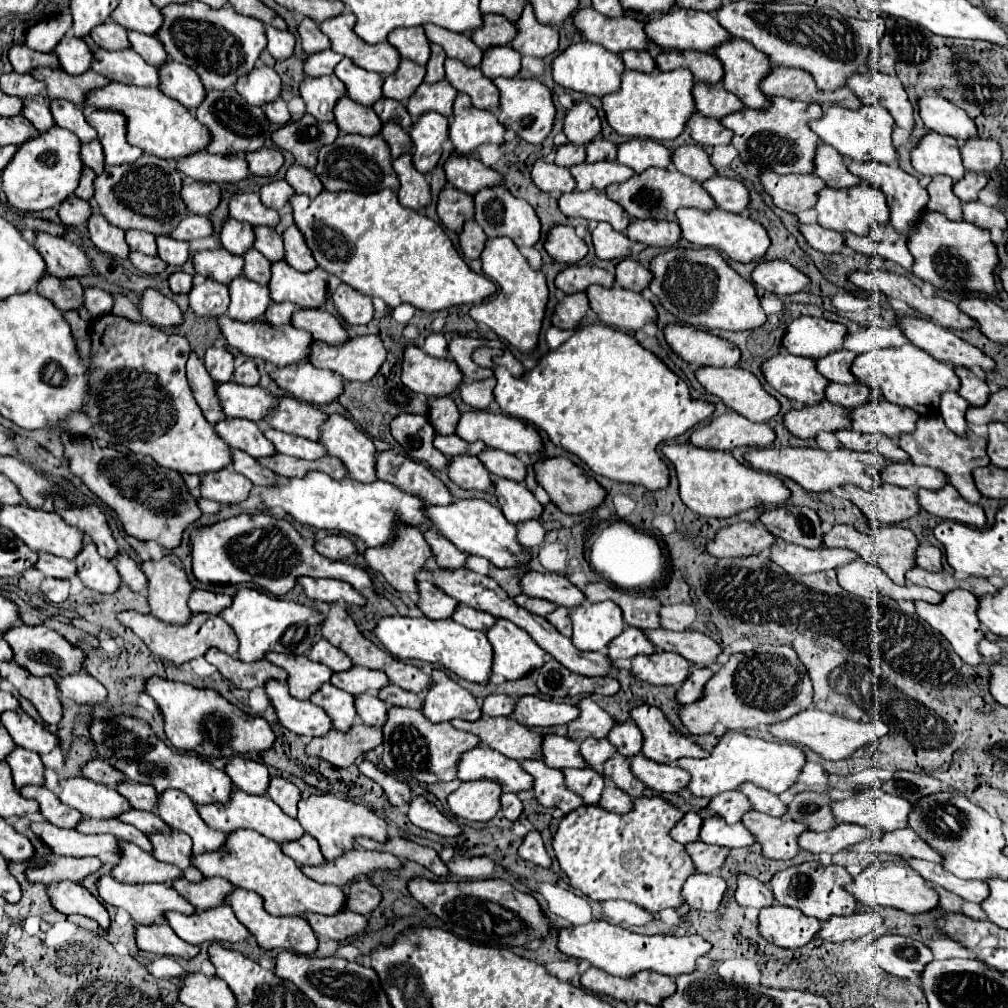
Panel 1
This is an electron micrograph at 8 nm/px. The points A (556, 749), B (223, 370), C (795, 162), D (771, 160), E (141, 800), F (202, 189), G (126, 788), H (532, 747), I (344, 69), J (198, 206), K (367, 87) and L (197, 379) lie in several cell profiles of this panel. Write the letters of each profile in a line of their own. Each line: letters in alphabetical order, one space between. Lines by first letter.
A
B
C D
E G
F J
H
I K
L

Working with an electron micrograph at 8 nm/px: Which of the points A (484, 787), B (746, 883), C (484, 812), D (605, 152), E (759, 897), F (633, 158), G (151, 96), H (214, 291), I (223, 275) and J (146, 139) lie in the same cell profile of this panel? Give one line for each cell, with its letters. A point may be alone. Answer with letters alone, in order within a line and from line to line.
A C
B E
D
F
G J
H
I

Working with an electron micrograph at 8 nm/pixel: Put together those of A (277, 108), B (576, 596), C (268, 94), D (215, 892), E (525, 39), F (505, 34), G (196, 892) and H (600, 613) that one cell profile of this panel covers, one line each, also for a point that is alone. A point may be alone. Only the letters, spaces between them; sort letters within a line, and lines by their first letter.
A
B
C
D G
E
F
H

